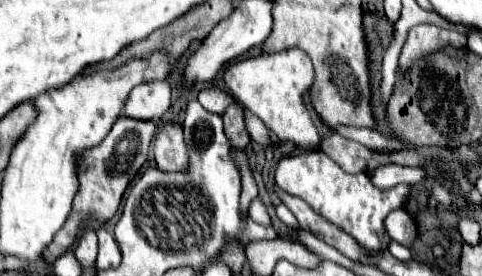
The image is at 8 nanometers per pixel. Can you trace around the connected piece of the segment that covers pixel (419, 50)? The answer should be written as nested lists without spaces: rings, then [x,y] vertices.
[[[420,24],[412,28],[398,60],[400,72],[406,72],[414,60],[422,60],[422,56],[432,54],[434,50],[442,50],[444,46],[466,48],[464,28],[438,28],[432,24]]]

